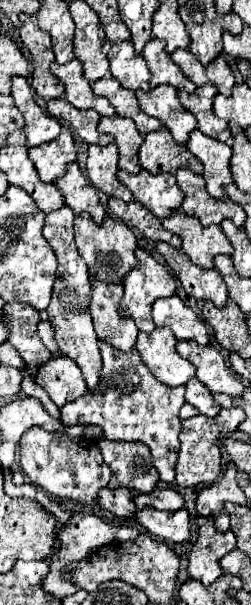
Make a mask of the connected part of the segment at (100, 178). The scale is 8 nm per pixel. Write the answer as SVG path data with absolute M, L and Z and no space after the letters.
M115 144L89 146L87 174L89 174L91 184L95 188L99 188L103 194L121 198L125 204L129 204L133 200L133 196L131 196L131 192L127 192L127 188L123 188L123 184L119 184L119 180L115 176L119 170L117 160L119 160L119 152L117 152Z

